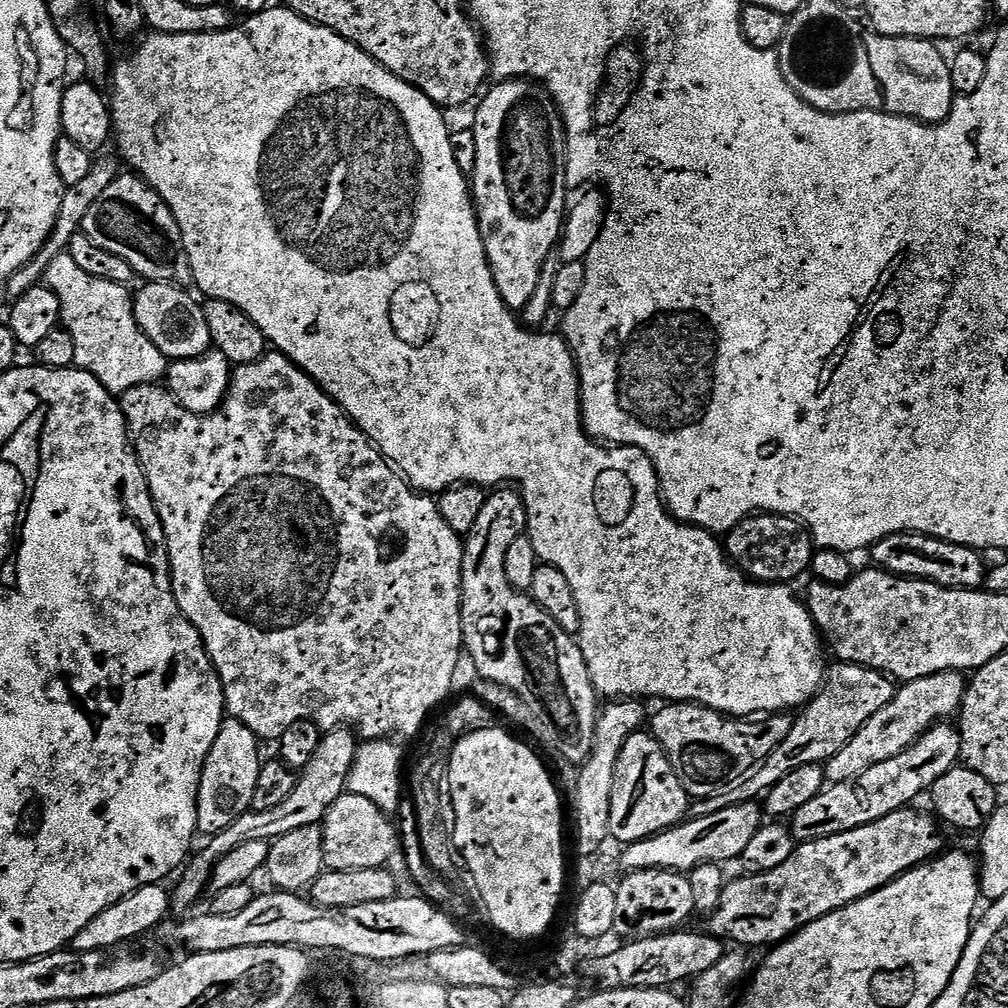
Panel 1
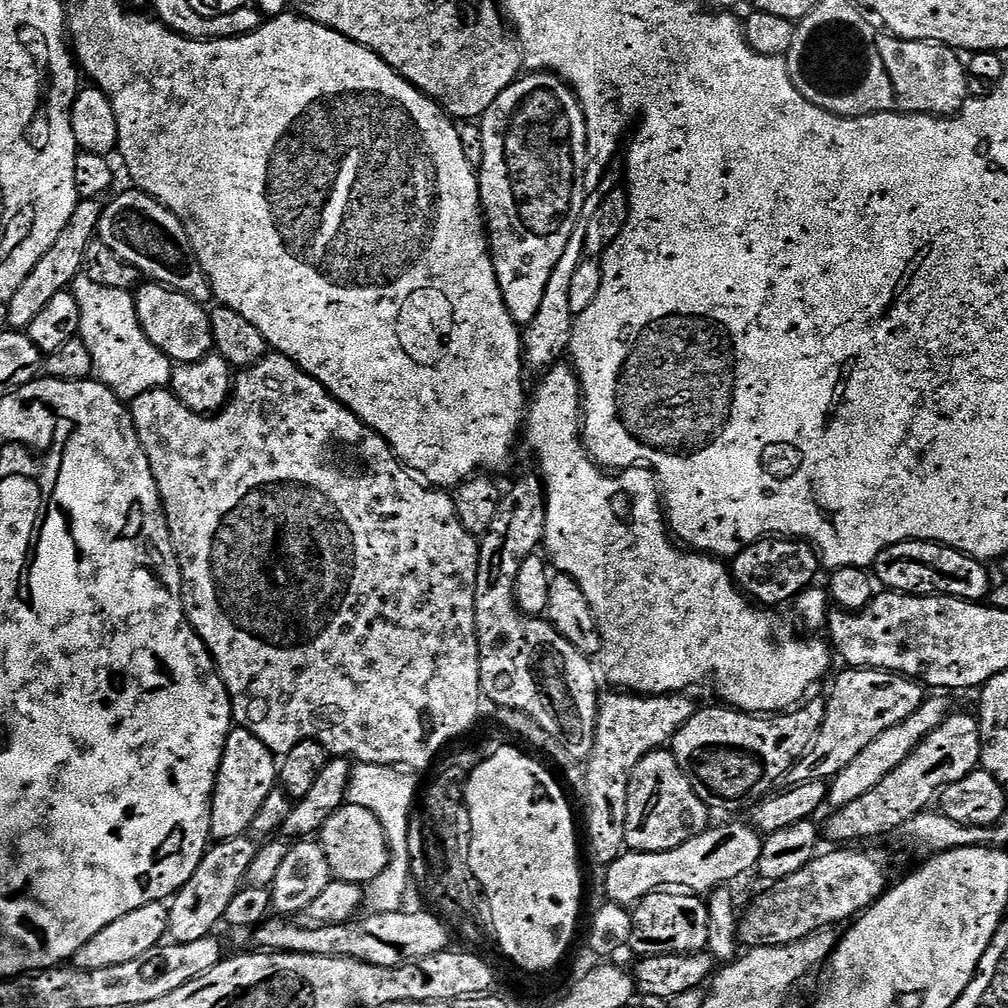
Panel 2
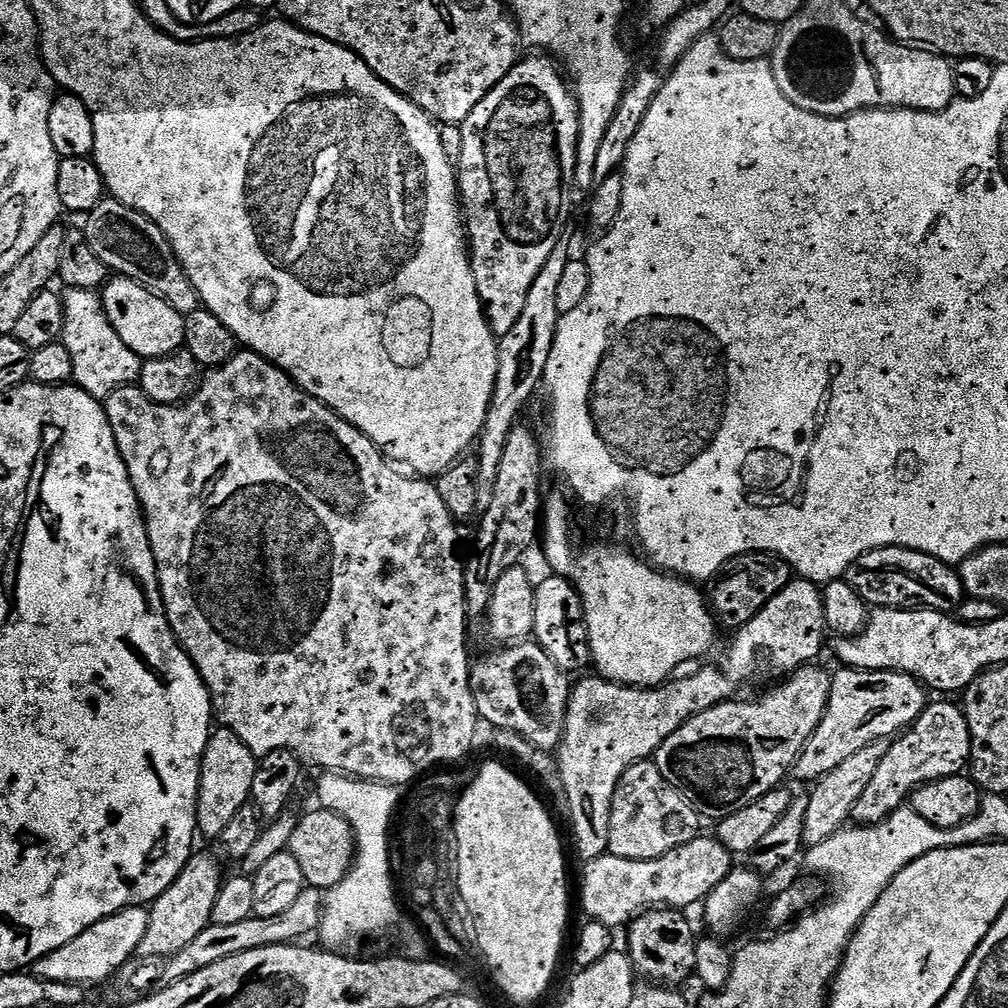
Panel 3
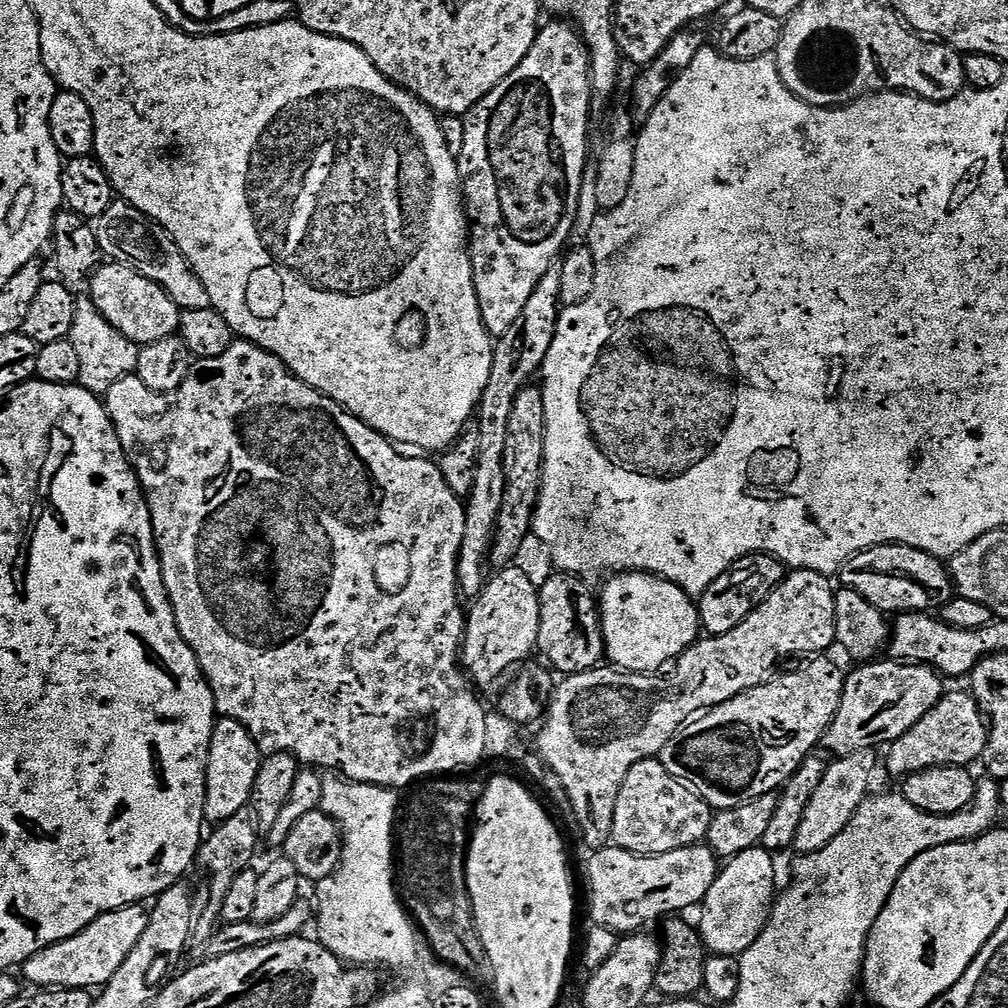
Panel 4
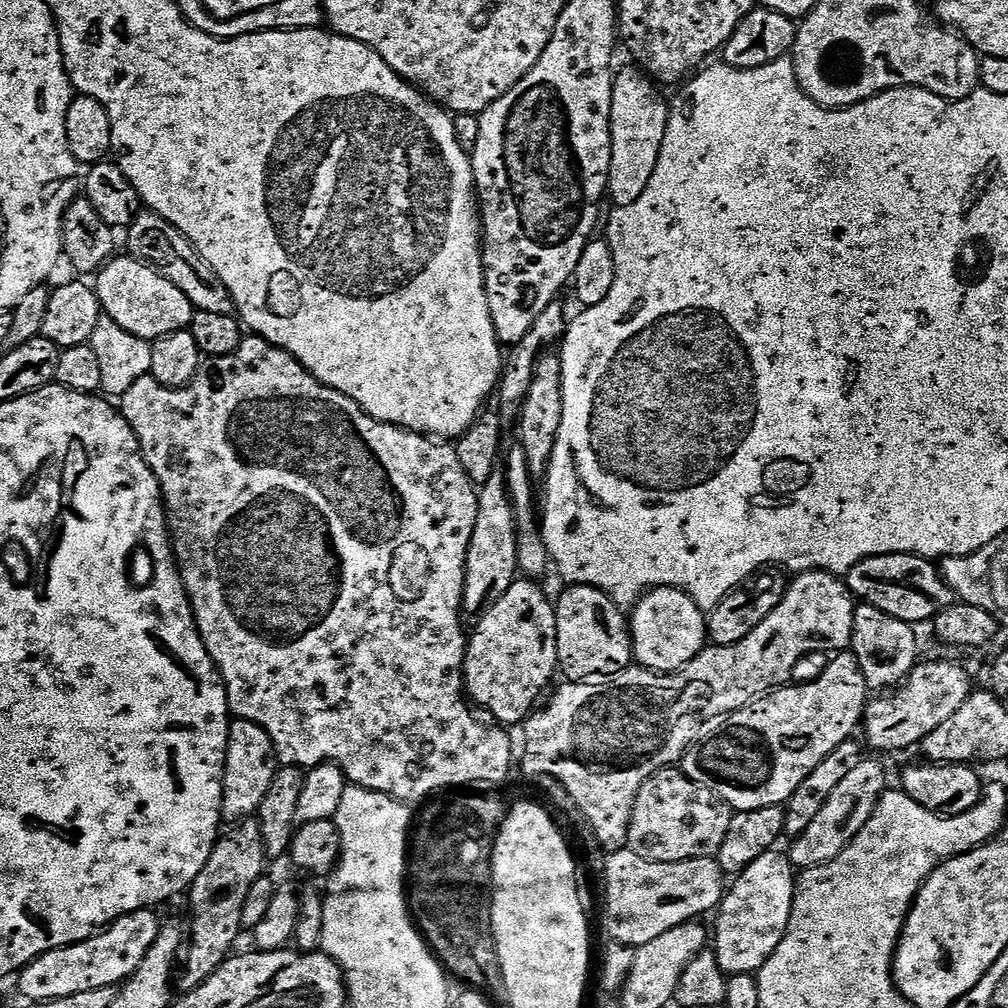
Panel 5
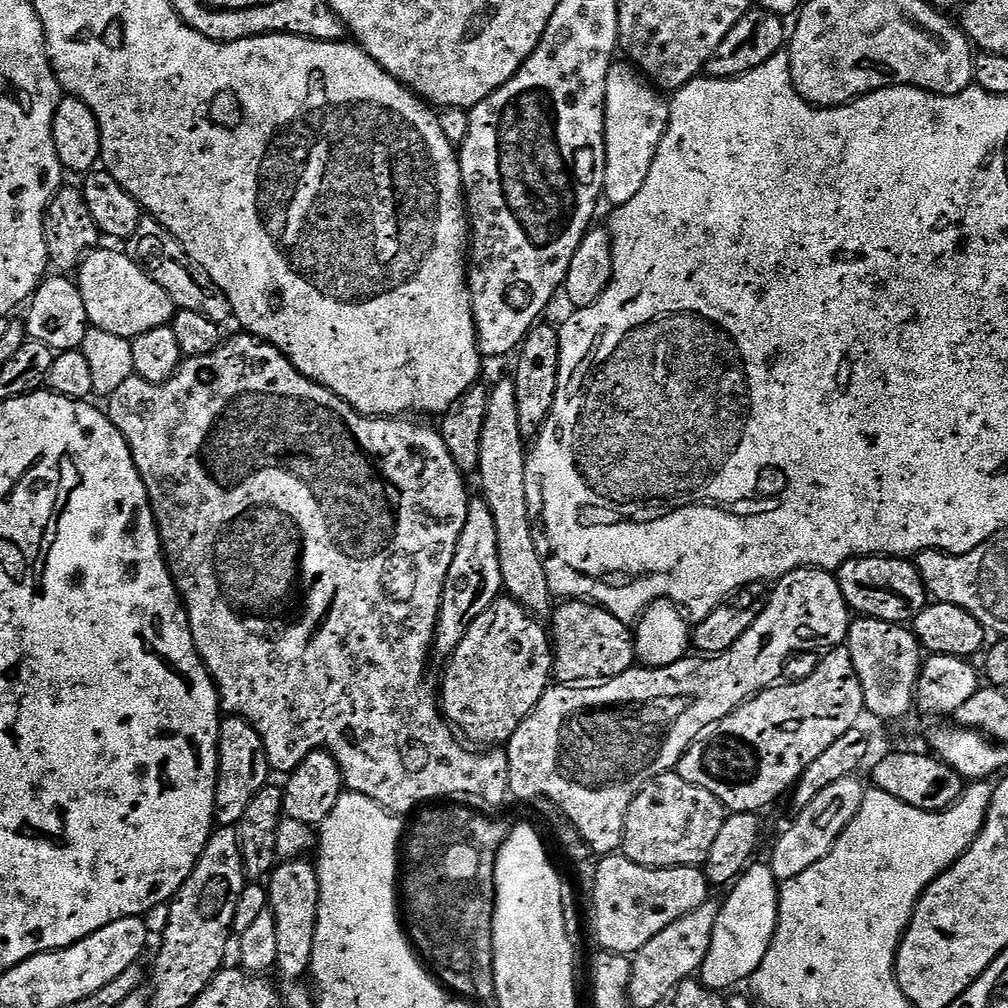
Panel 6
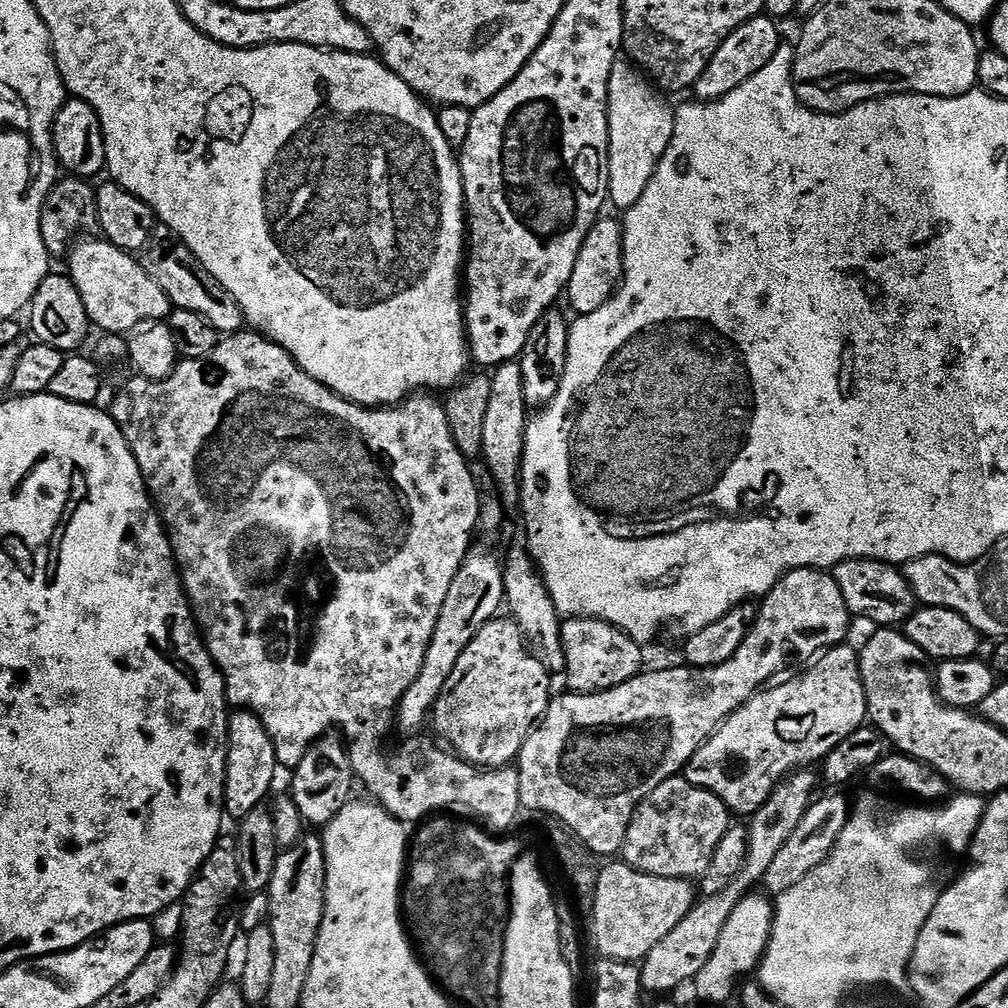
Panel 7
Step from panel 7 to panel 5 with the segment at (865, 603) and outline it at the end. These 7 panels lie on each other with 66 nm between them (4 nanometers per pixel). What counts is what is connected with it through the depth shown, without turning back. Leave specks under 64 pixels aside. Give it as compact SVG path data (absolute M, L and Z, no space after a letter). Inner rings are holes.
M895 552L894 554L882 554L860 560L846 573L846 583L849 593L857 601L869 604L886 614L898 618L902 622L913 626L931 621L937 614L943 612L950 603L950 590L944 583L941 571L936 568L927 556L917 556L914 552Z

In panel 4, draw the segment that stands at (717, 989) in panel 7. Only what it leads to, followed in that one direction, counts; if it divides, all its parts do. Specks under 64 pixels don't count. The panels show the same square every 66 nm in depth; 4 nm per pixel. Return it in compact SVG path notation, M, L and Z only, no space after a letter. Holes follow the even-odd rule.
M757 846L731 857L702 901L698 931L705 949L713 955L735 958L743 955L771 919L778 894L776 866L771 854L763 848Z

